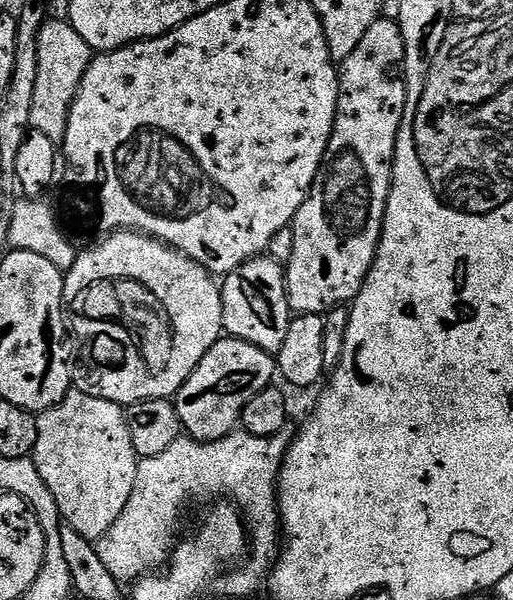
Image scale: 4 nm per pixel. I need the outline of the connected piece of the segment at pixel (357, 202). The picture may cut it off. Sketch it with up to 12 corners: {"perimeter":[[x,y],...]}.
{"perimeter":[[381,16],[341,63],[339,111],[285,263],[296,315],[373,268],[407,103]]}

